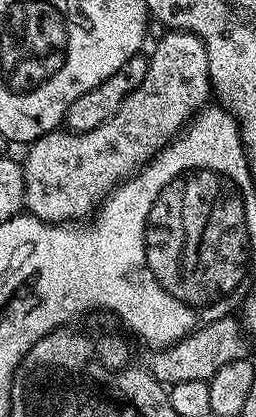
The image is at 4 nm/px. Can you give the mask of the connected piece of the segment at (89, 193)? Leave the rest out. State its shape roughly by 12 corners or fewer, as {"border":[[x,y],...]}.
{"border":[[169,30],[143,84],[23,158],[25,210],[88,219],[211,98],[207,48]]}

